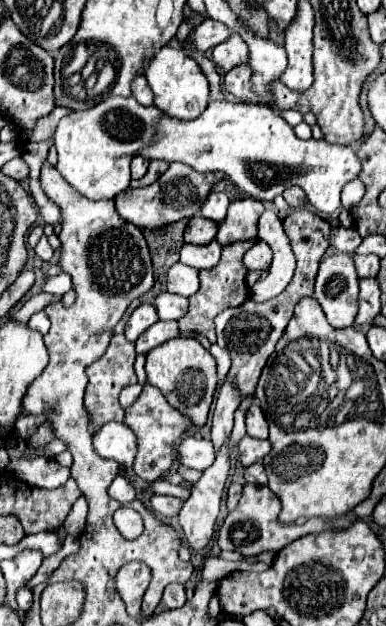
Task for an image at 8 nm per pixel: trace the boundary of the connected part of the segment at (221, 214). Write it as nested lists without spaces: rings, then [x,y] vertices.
[[[212,192],[208,196],[208,202],[204,202],[204,208],[200,208],[200,214],[216,224],[220,224],[226,218],[226,210],[228,210],[230,198],[222,192]]]

